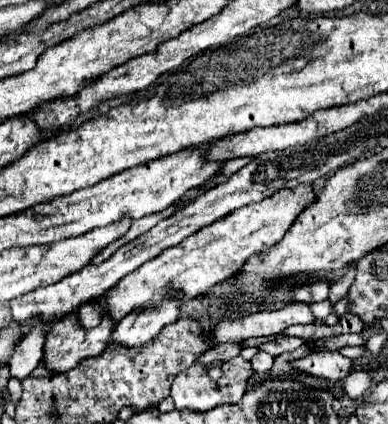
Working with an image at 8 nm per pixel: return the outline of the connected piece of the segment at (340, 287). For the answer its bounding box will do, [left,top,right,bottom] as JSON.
[330,263,356,305]

